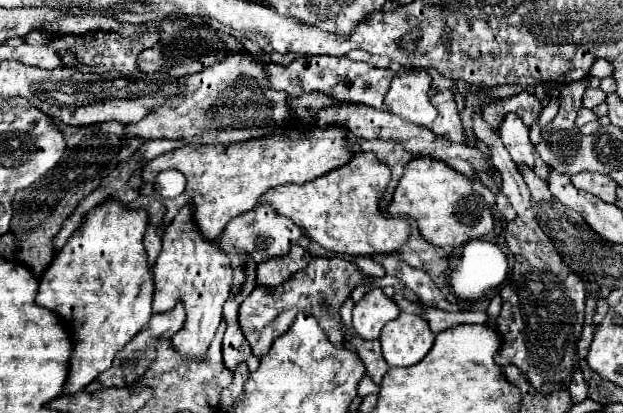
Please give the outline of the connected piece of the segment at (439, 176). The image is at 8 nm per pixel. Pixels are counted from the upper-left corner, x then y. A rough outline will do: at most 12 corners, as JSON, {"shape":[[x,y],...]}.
{"shape":[[415,156],[389,206],[459,248],[493,232],[467,176]]}

